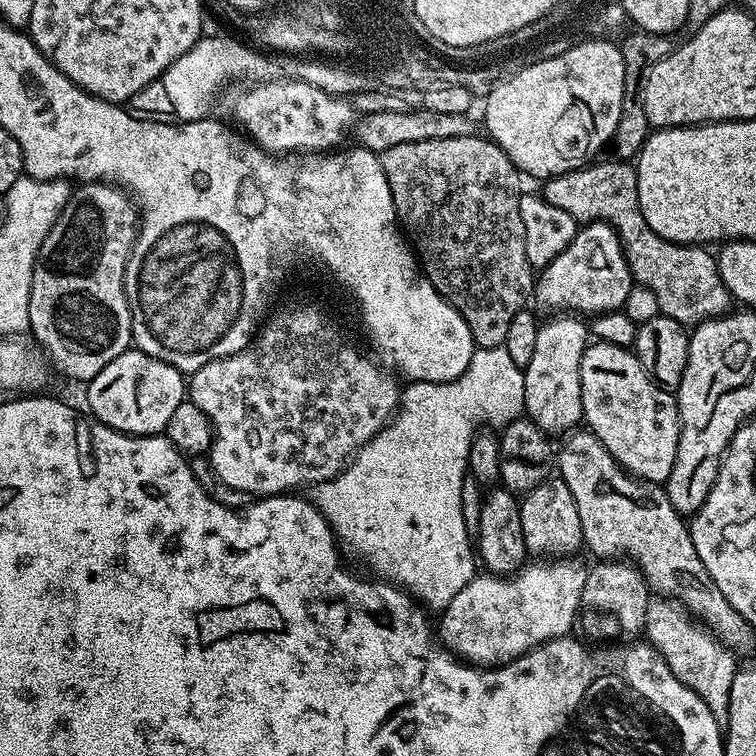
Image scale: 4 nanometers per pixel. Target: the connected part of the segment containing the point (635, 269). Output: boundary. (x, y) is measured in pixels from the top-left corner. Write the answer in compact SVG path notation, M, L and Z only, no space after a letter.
M605 159L605 164L592 162L574 172L543 181L542 195L546 202L566 210L578 222L608 224L618 234L624 257L635 283L654 290L661 313L685 326L701 324L714 316L722 316L733 303L732 295L720 277L716 256L707 247L675 244L662 237L646 222L638 202L638 178L631 163Z

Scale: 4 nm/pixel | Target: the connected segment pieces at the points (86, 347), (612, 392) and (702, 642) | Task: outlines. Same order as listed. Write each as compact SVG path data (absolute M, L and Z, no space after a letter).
M84 182L73 191L38 250L30 286L28 326L49 361L72 380L94 379L118 354L129 351L132 319L124 289L124 271L136 244L137 231L138 209L127 192L107 182Z
M589 343L582 354L583 423L617 462L641 480L667 481L680 441L680 411L675 395L661 388L629 349Z
M667 598L649 599L643 635L647 643L668 663L670 670L674 670L678 682L690 686L690 690L694 690L694 694L698 694L698 698L710 706L717 720L727 721L730 690L738 667L732 649L709 632L683 604Z

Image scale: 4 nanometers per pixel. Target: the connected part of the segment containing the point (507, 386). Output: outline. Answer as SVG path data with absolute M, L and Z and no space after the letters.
M503 346L498 348L477 347L475 354L470 358L470 366L457 380L450 382L426 382L417 380L409 383L403 389L402 401L395 416L390 423L372 439L369 444L365 444L355 456L352 457L347 468L340 471L332 480L327 480L321 484L315 485L314 503L316 509L324 515L324 521L332 527L332 534L341 545L344 544L356 556L361 556L370 567L373 568L377 577L383 578L388 582L395 582L405 592L411 594L421 605L429 609L443 610L466 586L471 582L472 577L478 572L478 556L474 551L474 540L470 535L470 524L464 521L464 476L469 471L468 455L470 454L471 442L475 438L478 429L489 420L491 427L496 430L503 430L507 424L521 419L525 415L524 411L524 369L514 366L510 354L506 354Z

